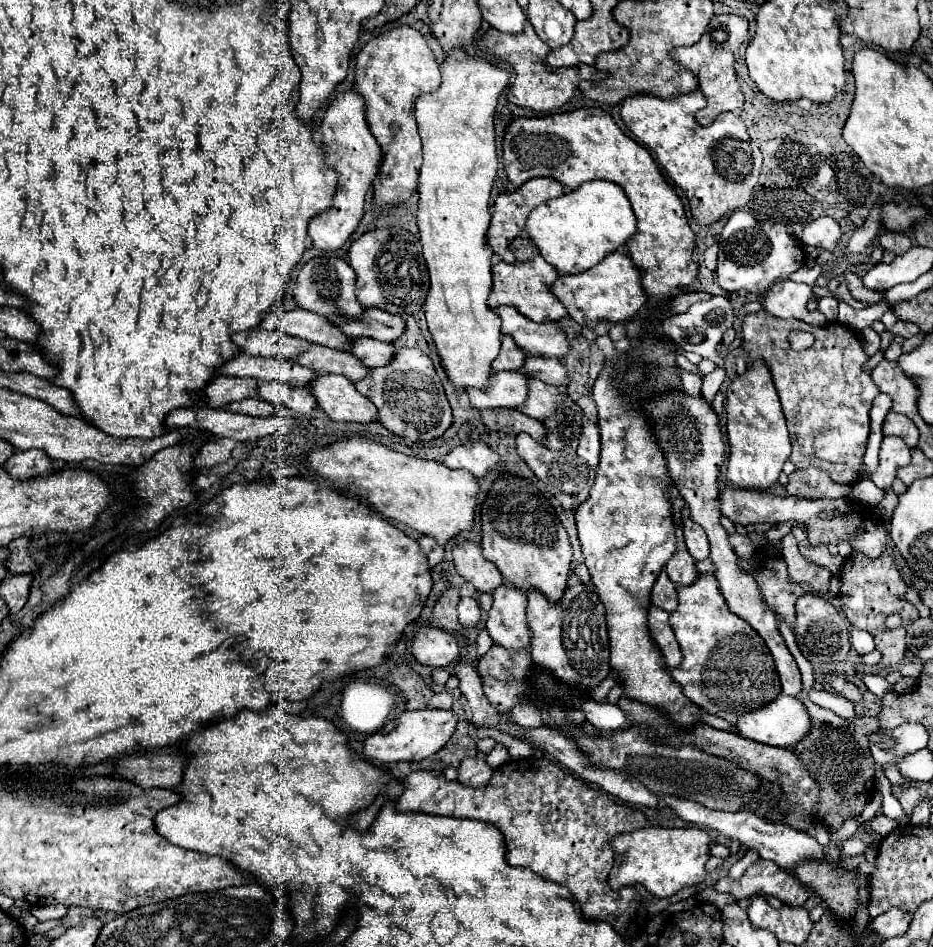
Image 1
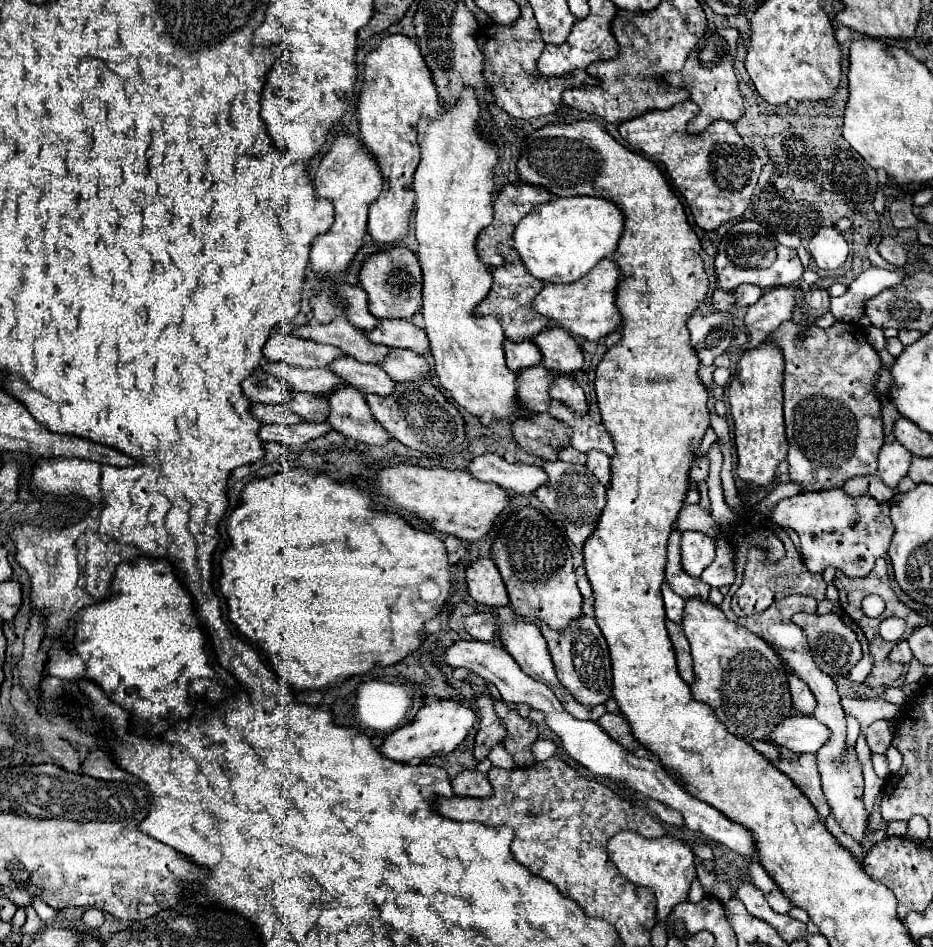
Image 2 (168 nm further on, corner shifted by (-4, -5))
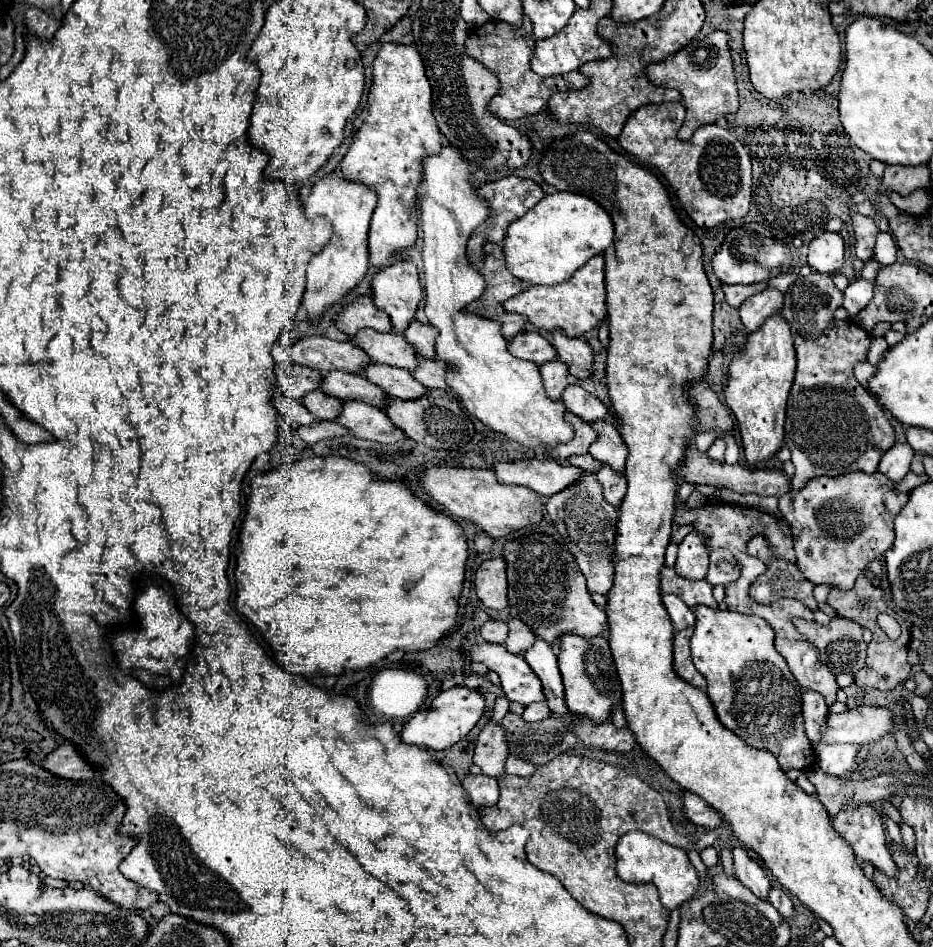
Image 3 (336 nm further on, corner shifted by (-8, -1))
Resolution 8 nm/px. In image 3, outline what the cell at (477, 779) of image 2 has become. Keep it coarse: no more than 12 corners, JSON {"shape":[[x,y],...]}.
{"shape":[[467,774],[461,786],[471,802],[493,806],[499,800],[497,778]]}

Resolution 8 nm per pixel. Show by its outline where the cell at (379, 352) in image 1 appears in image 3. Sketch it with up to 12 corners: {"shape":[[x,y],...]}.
{"shape":[[417,356],[413,378],[425,388],[447,388],[445,364]]}

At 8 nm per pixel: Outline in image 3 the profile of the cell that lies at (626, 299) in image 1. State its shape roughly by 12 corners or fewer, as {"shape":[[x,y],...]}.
{"shape":[[605,258],[505,302],[577,338],[607,318]]}

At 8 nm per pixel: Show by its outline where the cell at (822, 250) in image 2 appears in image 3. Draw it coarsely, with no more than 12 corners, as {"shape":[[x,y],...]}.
{"shape":[[823,232],[809,244],[809,266],[831,274],[843,266],[845,242]]}

